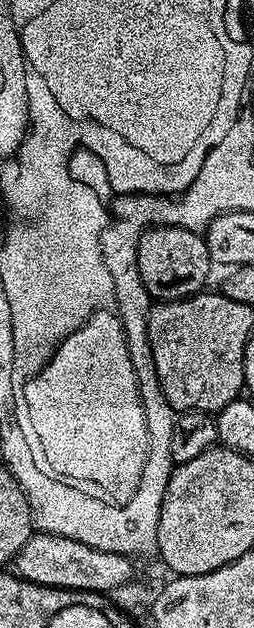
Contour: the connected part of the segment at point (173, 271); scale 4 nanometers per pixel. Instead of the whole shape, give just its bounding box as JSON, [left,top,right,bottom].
[136,225,212,301]

